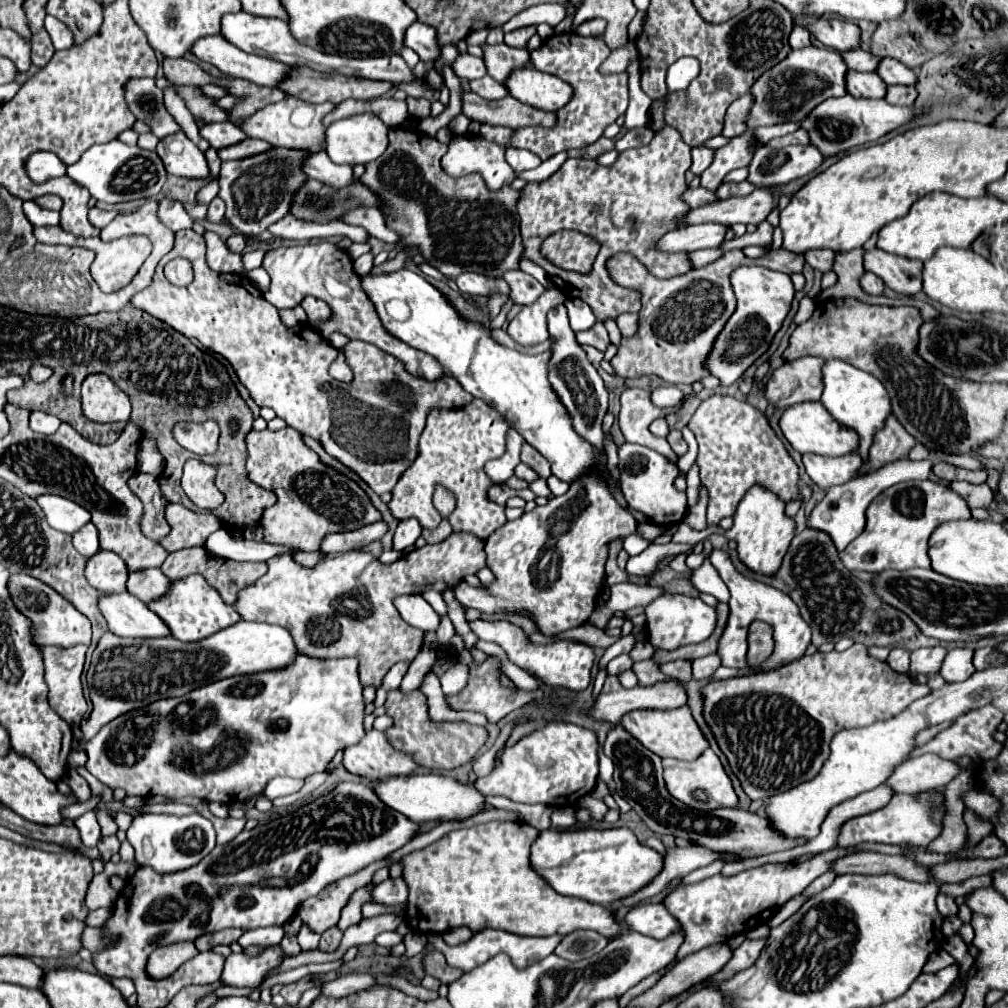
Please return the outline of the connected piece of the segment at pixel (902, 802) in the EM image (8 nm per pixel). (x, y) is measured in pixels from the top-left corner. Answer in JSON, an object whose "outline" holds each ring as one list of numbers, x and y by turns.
{"outline":[[935,791,925,795,923,799,915,799,909,795,893,795,893,799,883,807,877,809,873,813,849,819,843,827,841,827,841,835,839,835,839,847,849,847,849,845,857,845,861,841,877,841,877,843,889,843,889,845,903,845,903,843,911,843,911,845,929,845,941,831,939,825,935,825,931,821,931,809,933,805,941,803,941,795,937,795]]}

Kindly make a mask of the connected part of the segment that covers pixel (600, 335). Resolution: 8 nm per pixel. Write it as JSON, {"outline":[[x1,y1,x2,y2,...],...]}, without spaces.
{"outline":[[593,325,593,329,587,329,585,333,575,333,575,337,579,343,593,345,599,351,605,351,605,347,609,343,609,337,607,337,607,331,603,325]]}

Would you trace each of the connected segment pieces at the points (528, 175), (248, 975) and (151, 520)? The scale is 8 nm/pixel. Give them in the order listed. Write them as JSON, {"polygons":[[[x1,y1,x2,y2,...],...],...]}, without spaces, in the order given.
{"polygons":[[[557,153,557,155,549,157,549,159,545,159,539,167,529,169,529,171,521,171,517,177,525,179,525,181,543,181,543,179,551,177,563,165,565,159,567,159,567,153]],[[279,945,265,949,257,957,247,957,245,953,229,955,225,961,221,981,229,987,257,987,259,983,263,983,267,971,277,967,281,959,283,953]],[[135,473,129,479,129,489,143,501,145,507,141,519,141,531,153,541,161,541,161,537,167,537,169,523,165,519,165,507,169,505,169,501,165,501,157,477,149,473]]]}

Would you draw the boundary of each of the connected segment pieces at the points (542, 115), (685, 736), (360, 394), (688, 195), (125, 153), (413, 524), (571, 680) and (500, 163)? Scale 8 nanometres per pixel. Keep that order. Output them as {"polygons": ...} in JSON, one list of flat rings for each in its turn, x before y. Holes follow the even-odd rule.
{"polygons":[[[463,93,463,113,473,121,503,125,511,129,525,129,525,125,545,125,545,129,549,129,549,125,557,121,555,113,525,105,513,97,485,101,475,93]],[[689,705,665,711,652,709,633,710,621,719,619,725,627,733,631,733,641,745,645,745,649,751,653,751,659,757,695,761,709,747,709,741,705,739,701,727,693,719]],[[181,229,175,233,175,247,169,251,165,261,157,265,153,283,147,289,133,295,131,305,161,319,163,323,171,325,175,331,183,333,185,337,199,339,203,347,229,359,239,375,239,381,249,389,251,397,255,399,259,407,271,407,277,413,277,417,281,417,289,427,297,429,303,435,311,435,313,439,317,439,331,457,339,459,341,463,357,471,359,477,379,495,391,493,397,481,401,479,403,471,415,461,417,441,419,441,419,435,423,433,429,411,431,409,457,409,461,405,467,405,473,399,469,397,469,393,465,393,465,389,461,389,461,385,457,385,453,377,445,375,441,381,437,381,437,385,435,381,413,377,411,373,407,373,405,365,399,359,363,341,349,341,341,349,345,353,347,365,353,371,353,381,343,383,343,381,333,379,327,373,327,367,335,359,339,349,329,345,329,341,321,337,317,329,311,329,309,325,307,327,305,325,285,327,279,319,277,309,269,301,265,301,263,293,255,289,247,279,239,275,217,275,215,271,211,271,205,261,203,235,195,233,193,229],[175,257,185,257,193,263,195,279,187,287,177,287,169,283,163,275,165,263]],[[689,187,689,189,685,189,685,193,681,195,681,199,683,199,689,207,699,207,699,205,703,205,703,203,715,201,715,195,713,195,711,191,707,191,707,189,703,189,703,187,699,187,699,189]],[[119,139,89,147,79,161,67,167,67,175,85,189,89,189,91,197,105,203,123,203,123,201,153,197,161,191,167,179,163,161,155,151,145,151,137,145,129,147]],[[417,519,399,521,399,527,397,527,395,537,393,537,393,549,395,551,405,551,405,549,413,547,413,543,417,541,419,535,421,535,421,525,419,525]],[[475,619,475,621,469,621,469,627,479,639,501,645,503,651,509,655,509,659,515,665,519,665,525,671,533,671,541,681,545,681,553,687,567,687,571,691,581,691,589,685,589,675,591,675,591,667,595,661,595,653,593,653,593,647,589,647,585,643,563,639,563,641,555,641,549,645,535,645,521,627,517,627,509,621]],[[465,135,451,139,449,151,441,159,441,166,451,177,478,172,491,191,499,191,515,179,515,171,505,161,505,147,489,143,483,137]]]}

